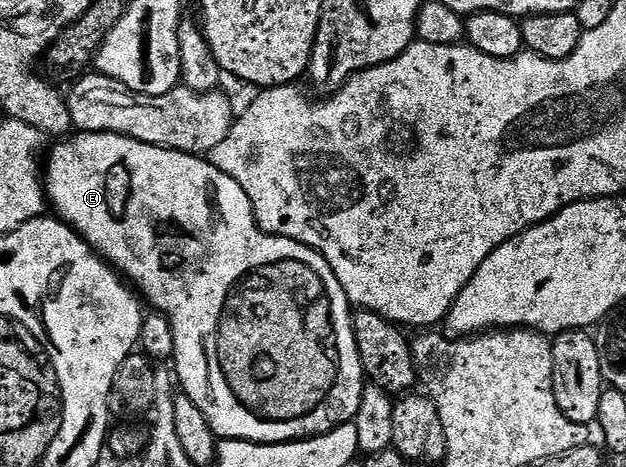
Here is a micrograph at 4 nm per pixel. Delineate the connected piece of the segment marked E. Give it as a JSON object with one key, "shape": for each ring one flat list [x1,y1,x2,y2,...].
{"shape":[[78,131,55,145,58,146,51,151,50,162,44,165,44,188,53,212,67,225,72,225,99,257,109,262,147,302,150,300,154,304,151,306,155,310,166,314,172,323,172,335,176,335,172,369,177,384,181,392,186,393,188,399,200,407,200,411,204,411,204,419,208,419,212,431,219,438,256,441,259,445,281,445,288,441,317,437,338,425,353,422,354,416,360,411,360,399,368,378,362,371,360,351,356,347,354,313,350,300,344,287,340,287,340,279,336,279,332,267,328,267,322,254,291,237,274,237,271,233,262,232,254,218,252,203,248,203,248,195,244,195,244,187,240,187,236,179,220,171,205,156,181,153,152,143,140,143,140,139,132,139,123,133]]}

